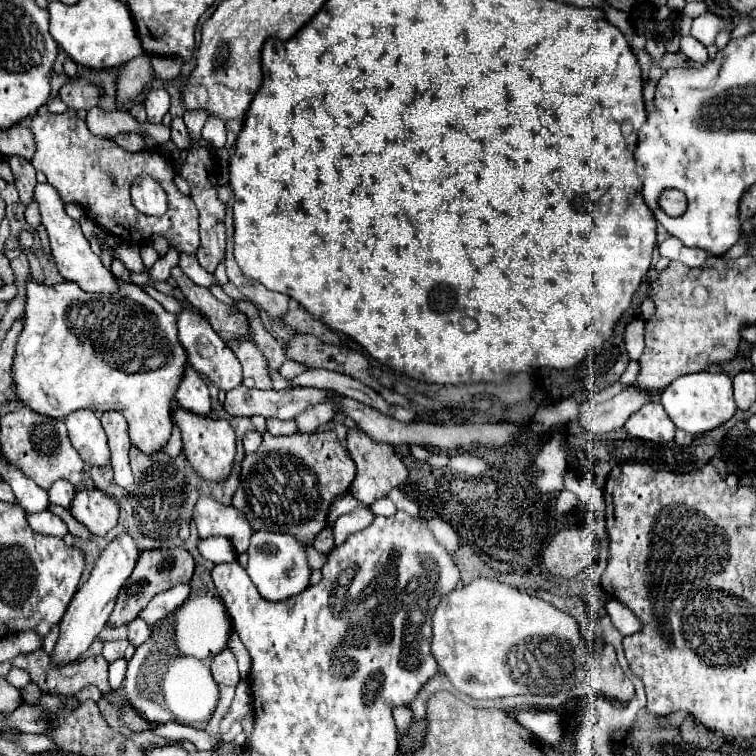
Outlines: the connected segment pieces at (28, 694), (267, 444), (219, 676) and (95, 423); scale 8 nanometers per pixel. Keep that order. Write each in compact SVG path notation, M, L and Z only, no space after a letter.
M30 682L30 684L22 690L22 698L24 698L24 702L28 702L28 704L36 704L36 702L40 700L40 696L42 696L42 690L40 690L34 682Z
M268 432L262 436L262 444L256 452L246 454L240 470L240 486L234 492L232 506L246 514L252 524L252 530L270 530L270 532L286 532L298 536L306 546L314 542L318 532L326 528L326 518L330 506L336 496L350 492L350 486L356 478L356 464L348 456L348 452L340 446L338 436L328 432L314 434L294 434L294 436L270 436Z
M230 650L220 652L220 654L212 660L212 676L214 676L216 684L238 686L238 682L240 682L238 664L236 664L236 656L234 656Z
M76 410L64 422L72 446L86 464L102 466L110 460L104 428L92 410Z

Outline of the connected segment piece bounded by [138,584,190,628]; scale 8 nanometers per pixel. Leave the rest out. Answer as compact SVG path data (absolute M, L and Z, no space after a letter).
M188 584L174 586L158 594L158 598L152 598L150 606L146 606L146 610L142 610L142 614L138 614L138 618L148 622L148 626L152 628L158 620L162 620L170 612L174 612L188 598L188 594L190 594L190 586Z

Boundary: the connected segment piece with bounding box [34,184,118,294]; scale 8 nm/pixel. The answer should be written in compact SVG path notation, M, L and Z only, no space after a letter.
M38 184L36 192L34 192L34 200L40 206L40 214L42 214L42 224L48 230L50 236L50 250L52 250L52 258L60 270L60 274L70 280L76 282L84 292L92 292L92 294L114 294L118 292L118 280L114 278L114 274L102 264L100 256L96 256L90 248L90 242L84 238L80 224L76 220L72 220L66 212L64 212L64 204L56 192L56 188L52 188L50 184Z

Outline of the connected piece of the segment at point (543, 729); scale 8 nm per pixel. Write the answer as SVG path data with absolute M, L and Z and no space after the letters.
M520 710L516 714L516 720L530 730L534 736L544 740L546 744L556 744L562 738L562 726L560 726L560 716L554 710Z

